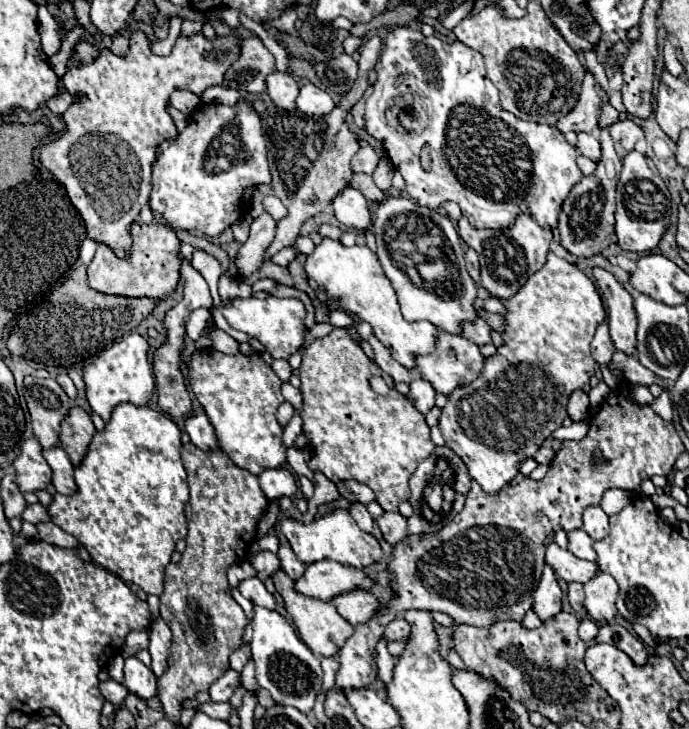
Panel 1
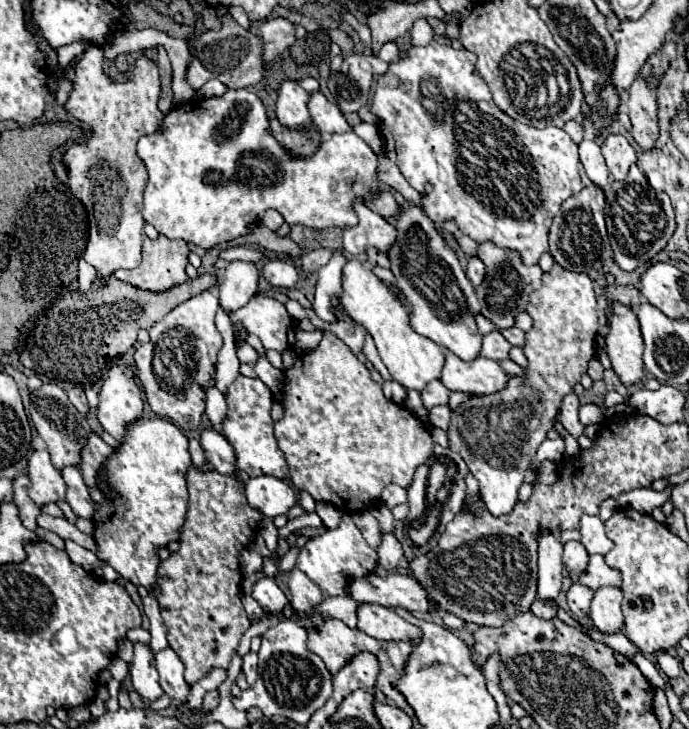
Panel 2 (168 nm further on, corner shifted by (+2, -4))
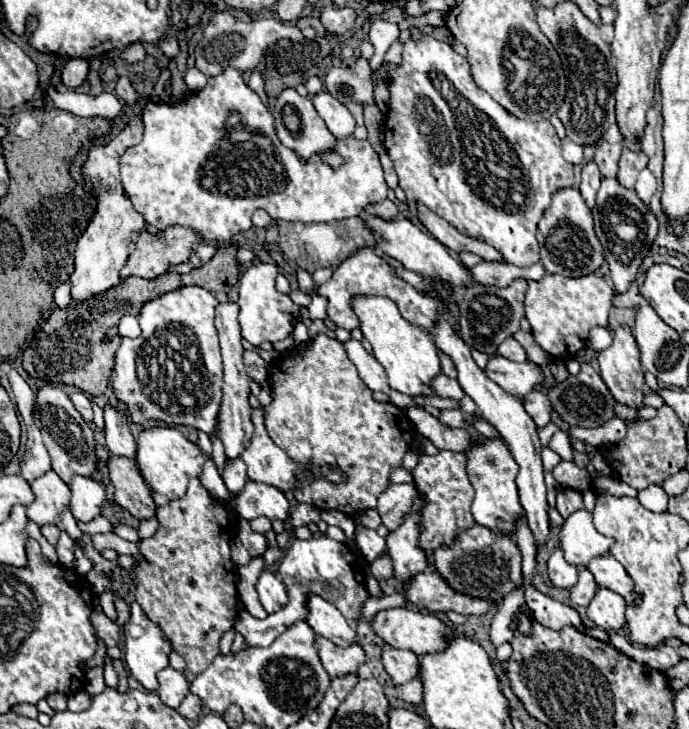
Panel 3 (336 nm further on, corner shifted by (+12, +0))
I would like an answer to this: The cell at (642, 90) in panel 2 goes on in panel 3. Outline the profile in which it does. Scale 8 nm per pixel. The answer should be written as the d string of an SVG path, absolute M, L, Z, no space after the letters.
M628 147L622 149L622 157L620 157L620 171L618 171L618 181L628 187L628 189L634 189L634 183L636 183L636 177L638 173L648 165L648 157L646 153L640 149L640 151L632 151Z

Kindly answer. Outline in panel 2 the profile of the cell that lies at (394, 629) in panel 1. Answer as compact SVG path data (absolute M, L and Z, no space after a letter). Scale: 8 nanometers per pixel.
M386 643L386 653L392 661L392 665L402 673L404 671L404 665L410 657L414 647L410 647L410 643Z

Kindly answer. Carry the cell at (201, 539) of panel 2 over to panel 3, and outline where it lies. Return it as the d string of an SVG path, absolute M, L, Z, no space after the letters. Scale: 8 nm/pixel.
M190 479L186 495L158 507L156 517L160 527L154 537L140 541L144 559L132 571L136 601L164 631L172 649L184 657L184 677L192 683L214 661L220 637L234 627L238 615L236 569L230 561L230 541L238 519L228 505L210 497L200 479Z

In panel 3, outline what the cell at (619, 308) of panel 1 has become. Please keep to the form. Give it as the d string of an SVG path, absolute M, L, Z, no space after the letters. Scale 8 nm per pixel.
M620 325L612 331L612 345L598 353L600 375L616 401L640 407L644 391L644 373L638 359L636 339L630 327Z

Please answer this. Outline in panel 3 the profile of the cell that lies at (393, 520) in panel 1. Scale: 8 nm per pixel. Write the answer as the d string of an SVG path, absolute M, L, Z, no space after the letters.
M388 553L380 555L380 559L374 559L370 563L370 569L374 573L374 577L378 581L384 581L384 579L390 579L394 573L392 573L392 559L388 559Z

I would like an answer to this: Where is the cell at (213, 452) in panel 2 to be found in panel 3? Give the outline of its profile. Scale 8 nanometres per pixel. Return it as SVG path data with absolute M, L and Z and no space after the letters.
M232 459L232 461L224 461L224 469L222 469L222 479L226 483L226 487L230 489L230 493L238 493L244 489L244 483L248 479L246 475L246 465L242 459Z

